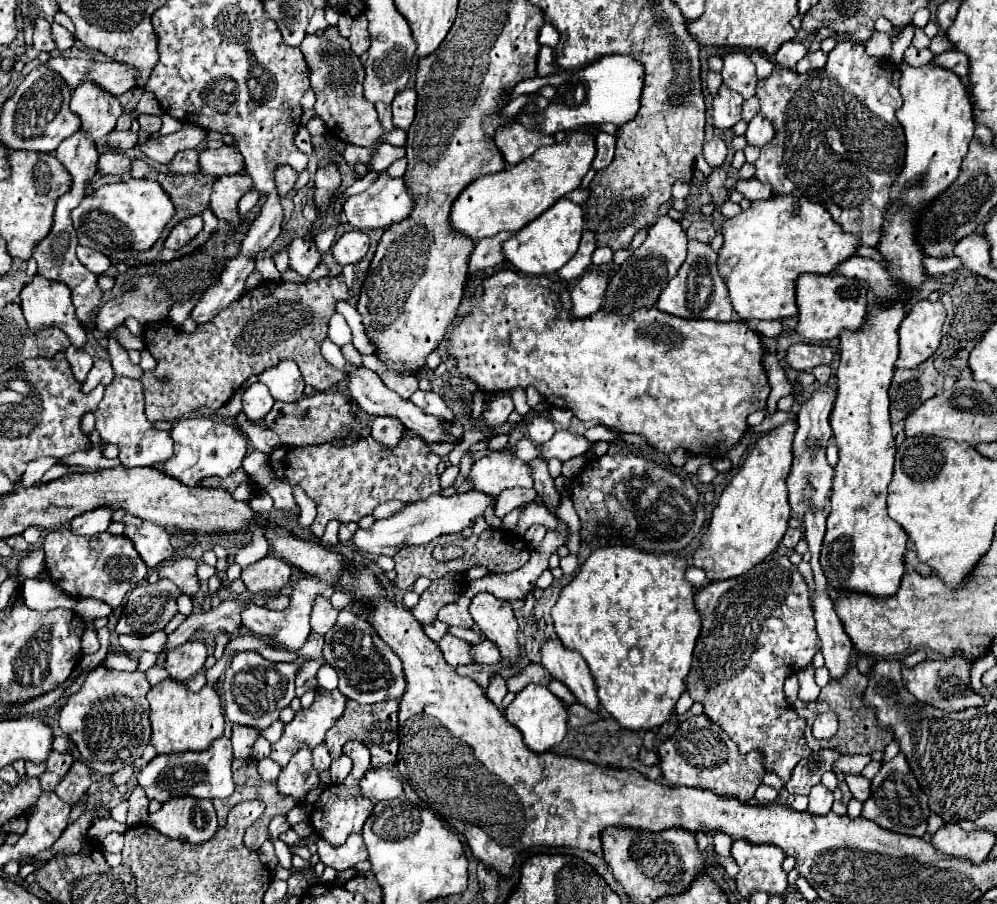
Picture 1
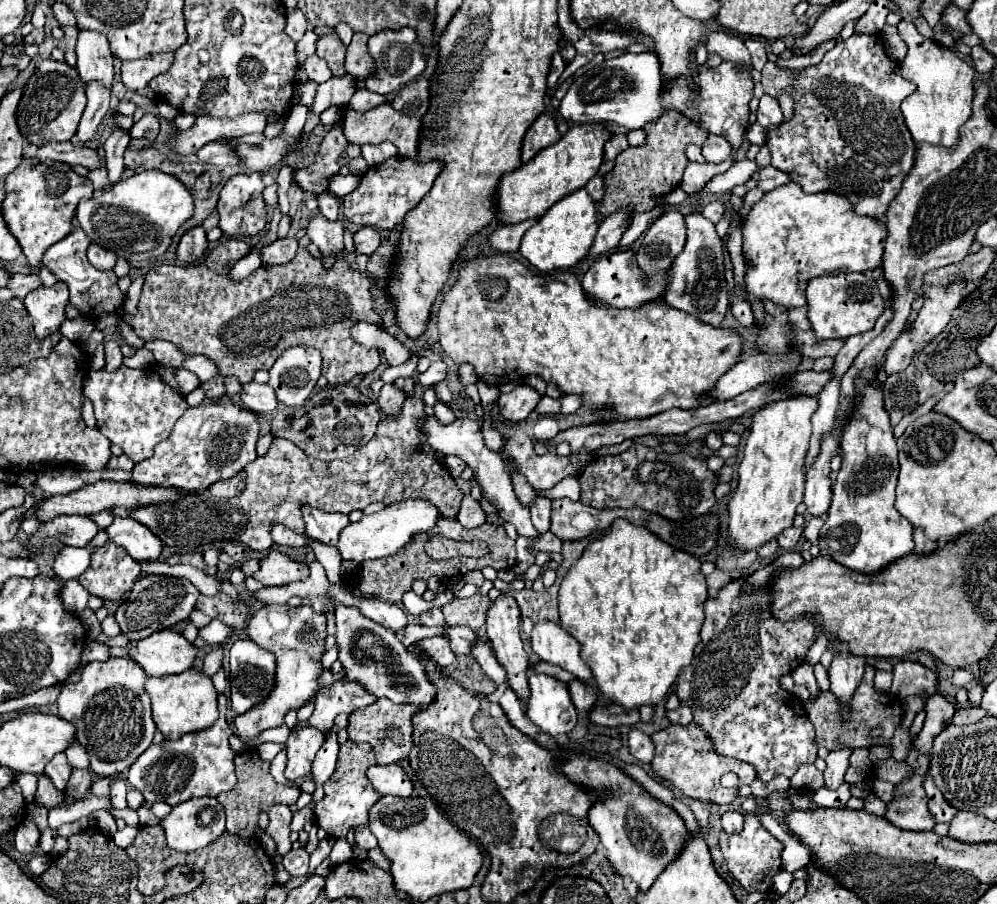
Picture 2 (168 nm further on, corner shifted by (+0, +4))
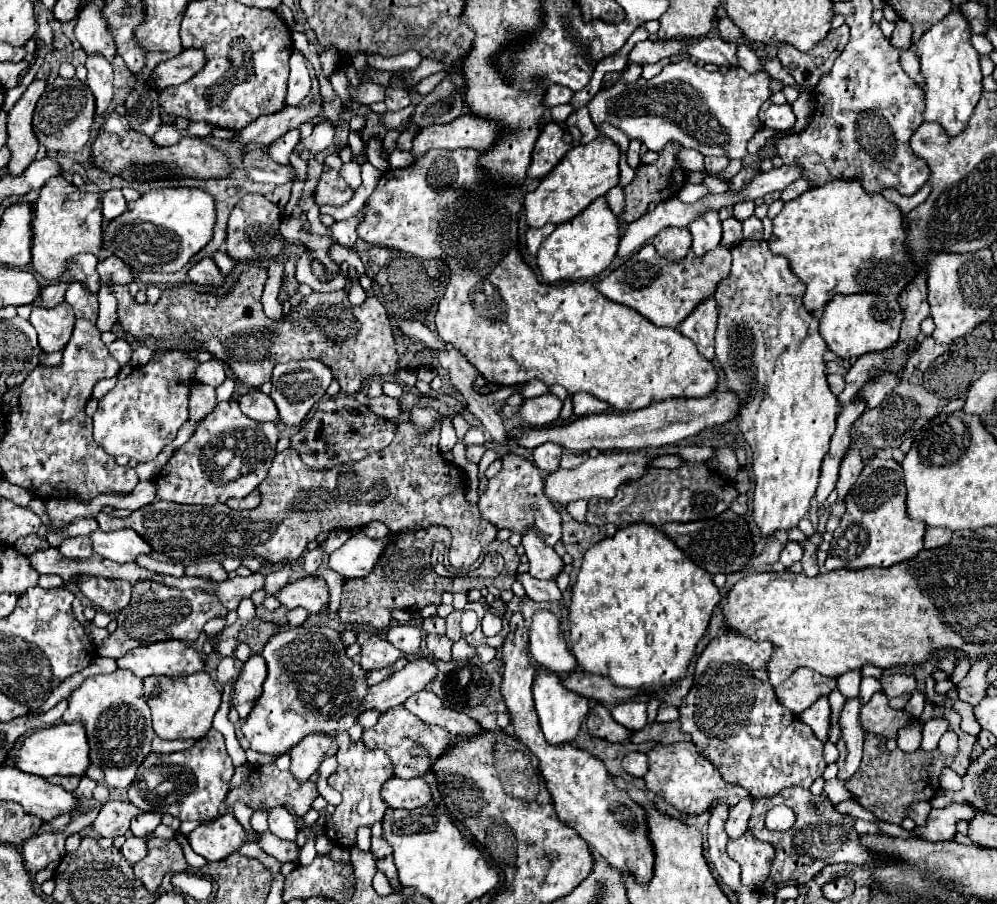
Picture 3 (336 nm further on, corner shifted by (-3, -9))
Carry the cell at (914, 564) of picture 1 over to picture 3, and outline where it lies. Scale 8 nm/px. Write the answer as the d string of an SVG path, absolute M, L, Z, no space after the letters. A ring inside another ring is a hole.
M928 528L926 536L924 536L924 548L938 548L948 544L952 538L950 530L942 530L942 528Z

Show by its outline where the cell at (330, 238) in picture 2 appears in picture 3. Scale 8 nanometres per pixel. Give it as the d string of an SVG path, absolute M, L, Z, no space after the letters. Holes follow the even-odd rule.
M362 208L356 216L352 216L352 218L348 218L348 220L334 222L332 228L330 228L330 230L332 230L332 238L334 238L340 246L352 248L354 242L358 240L356 228L358 228L358 222L362 222L362 218L364 218L364 208Z

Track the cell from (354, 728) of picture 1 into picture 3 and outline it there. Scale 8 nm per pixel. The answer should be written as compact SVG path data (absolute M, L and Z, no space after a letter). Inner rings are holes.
M404 706L386 710L386 714L380 716L380 720L374 728L364 730L362 740L372 750L376 750L376 748L384 750L392 758L394 774L400 778L424 776L426 772L432 770L434 762L454 746L454 736L448 730L442 730L440 726L430 726L430 724L422 722L414 714L406 712Z

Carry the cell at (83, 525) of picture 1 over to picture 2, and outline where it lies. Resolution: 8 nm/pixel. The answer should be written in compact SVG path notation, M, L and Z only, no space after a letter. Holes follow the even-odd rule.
M61 515L53 521L41 523L41 527L27 537L25 545L35 547L35 551L41 553L45 539L57 537L63 545L85 547L97 535L97 531L97 523L87 515Z

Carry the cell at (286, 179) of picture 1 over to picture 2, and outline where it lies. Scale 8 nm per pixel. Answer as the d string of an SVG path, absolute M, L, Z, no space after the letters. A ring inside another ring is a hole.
M335 123L323 139L323 147L317 155L317 161L307 167L307 169L299 169L295 171L295 183L307 191L307 193L323 193L327 189L327 179L335 173L339 173L339 167L347 166L353 175L365 173L369 169L369 165L362 156L351 159L347 157L347 145L349 141L345 139L341 125Z

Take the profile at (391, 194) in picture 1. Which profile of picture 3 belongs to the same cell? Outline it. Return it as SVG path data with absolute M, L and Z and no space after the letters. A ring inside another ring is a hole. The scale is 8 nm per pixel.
M430 150L408 168L384 172L366 202L366 216L358 226L364 242L446 262L450 280L436 310L440 338L462 352L490 384L518 386L536 378L546 386L560 384L568 394L588 392L626 412L668 398L702 398L714 392L718 374L712 362L704 360L694 342L678 330L654 326L632 308L604 298L590 282L574 282L568 288L538 282L520 254L518 218L524 194L532 192L540 184L540 178L534 178L530 188L494 186L492 178L480 168L482 154L480 150Z

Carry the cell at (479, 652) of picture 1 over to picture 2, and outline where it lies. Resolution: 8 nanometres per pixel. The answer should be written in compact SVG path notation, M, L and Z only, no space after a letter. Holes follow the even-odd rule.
M447 627L443 635L449 637L455 655L471 655L473 645L479 641L479 635L467 627Z

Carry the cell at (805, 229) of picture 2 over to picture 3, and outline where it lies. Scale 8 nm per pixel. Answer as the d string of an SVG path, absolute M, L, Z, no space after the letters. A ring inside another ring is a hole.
M832 180L832 182L826 182L826 186L820 186L820 188L812 188L808 192L804 192L802 196L790 200L784 204L782 212L772 220L774 222L774 232L772 232L772 238L770 238L770 250L774 254L782 254L790 260L790 266L794 270L794 274L806 284L806 294L804 294L804 306L810 310L810 312L816 312L820 308L824 308L834 296L832 290L836 288L836 294L862 294L862 292L870 292L870 294L892 294L892 296L898 296L912 280L914 276L918 274L920 266L916 262L912 262L910 258L910 252L906 250L906 230L904 230L904 216L902 216L902 210L898 206L894 206L892 202L888 202L882 194L866 194L866 190L862 190L862 182L858 180Z

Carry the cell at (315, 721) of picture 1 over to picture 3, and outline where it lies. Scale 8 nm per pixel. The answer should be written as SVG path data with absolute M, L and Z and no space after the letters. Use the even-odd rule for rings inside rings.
M416 658L396 674L386 678L384 682L370 686L368 696L362 700L362 706L366 710L378 708L380 712L386 712L388 708L404 704L406 698L410 698L412 694L424 690L424 686L434 676L436 676L436 666L428 660Z

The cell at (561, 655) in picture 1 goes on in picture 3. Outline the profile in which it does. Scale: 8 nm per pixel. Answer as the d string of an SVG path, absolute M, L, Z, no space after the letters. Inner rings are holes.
M538 610L530 620L530 654L550 672L572 672L576 668L576 658L560 632L560 620L550 610Z

